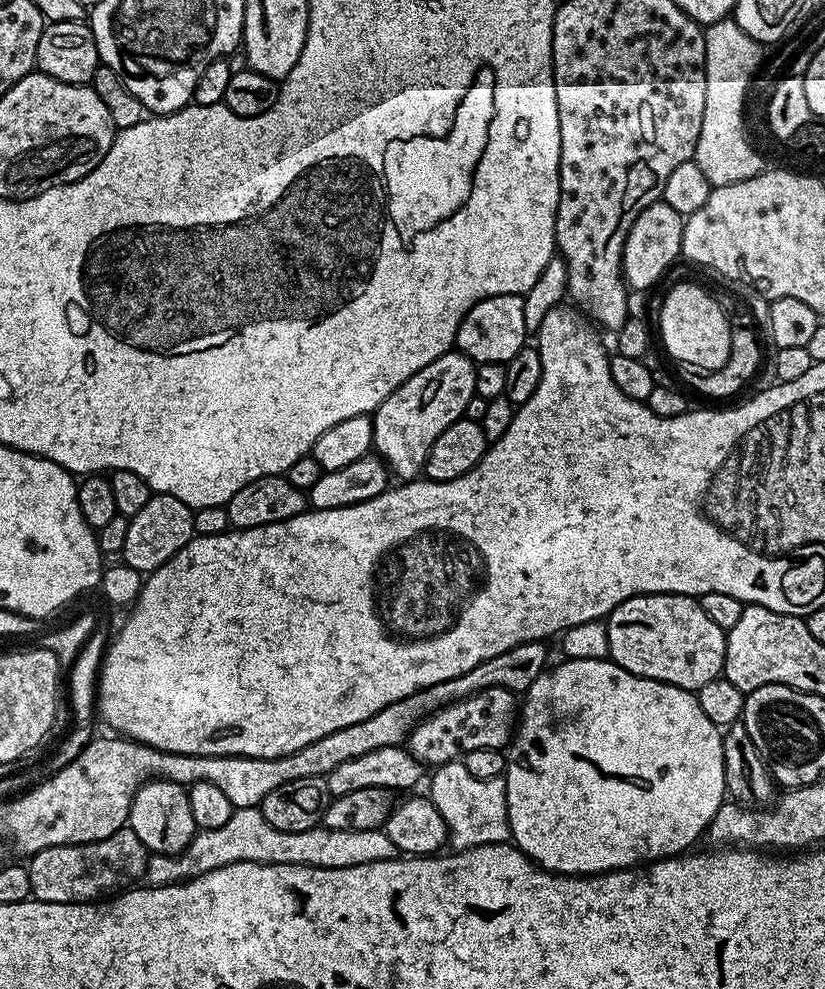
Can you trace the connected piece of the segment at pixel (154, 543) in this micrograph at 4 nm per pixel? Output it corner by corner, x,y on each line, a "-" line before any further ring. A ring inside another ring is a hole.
157,492
150,502
138,510
128,520
125,546
122,551
123,563
128,564
141,574
151,574
154,569
161,568
178,550
182,550
194,538
192,531
193,509
188,508
178,498
168,492

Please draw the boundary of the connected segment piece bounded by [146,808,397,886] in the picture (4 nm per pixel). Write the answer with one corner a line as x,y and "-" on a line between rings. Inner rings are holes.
238,808
230,822
218,830
197,831
184,852
177,856
153,855
148,861
146,880
149,885
179,884
193,880
195,876
230,866
234,862
258,862
259,864
305,864
307,868
345,868
362,862
390,860
397,855
394,842
383,830
330,830
317,826
301,832
274,830
259,808

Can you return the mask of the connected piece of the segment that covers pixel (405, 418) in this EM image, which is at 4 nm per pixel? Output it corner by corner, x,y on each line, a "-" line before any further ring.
458,350
434,358
430,366
422,366
386,402
371,413
374,426
374,452
388,466
397,481
415,480
423,473
424,463
430,454
430,446
454,422
458,422
466,410
466,402
476,395
476,365

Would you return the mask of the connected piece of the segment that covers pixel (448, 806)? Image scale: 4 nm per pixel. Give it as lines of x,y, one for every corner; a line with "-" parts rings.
463,761
439,765
433,772
429,799
446,820
449,843
455,851
480,845
505,844
511,841
506,786
503,777
478,779
466,770

